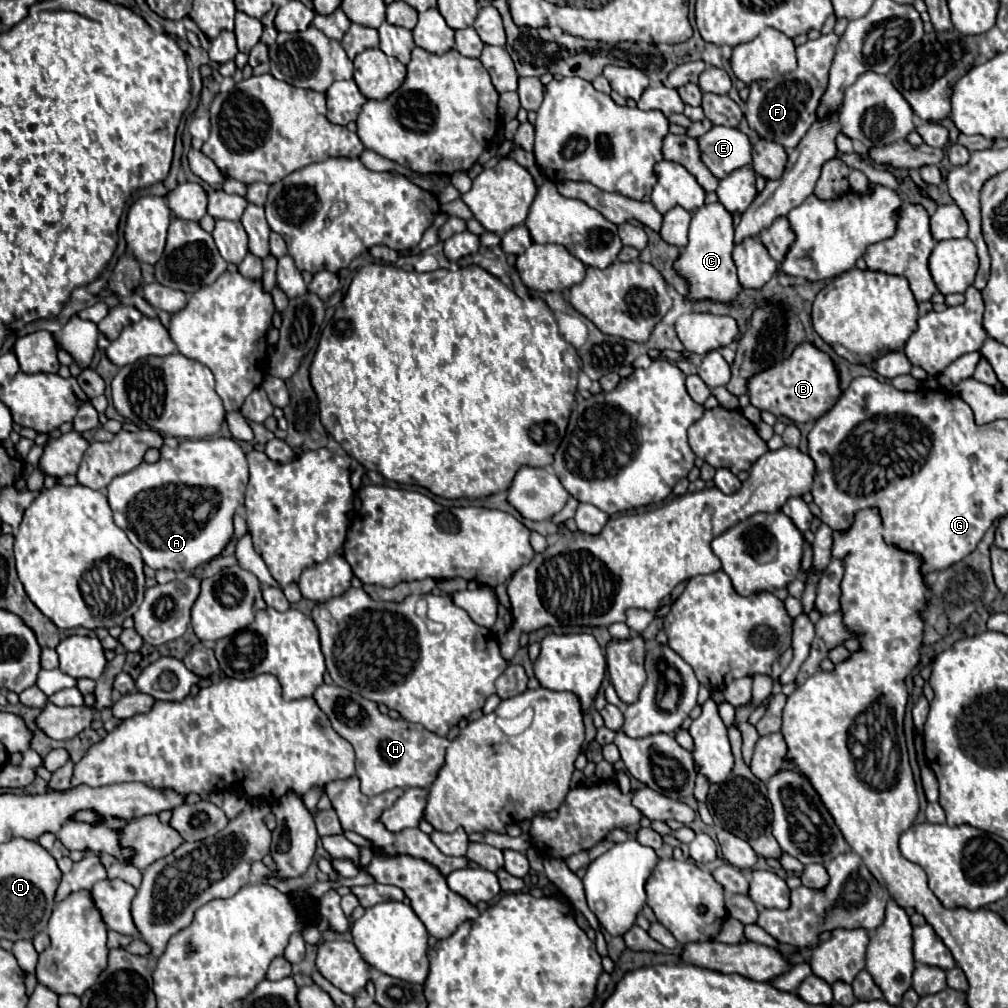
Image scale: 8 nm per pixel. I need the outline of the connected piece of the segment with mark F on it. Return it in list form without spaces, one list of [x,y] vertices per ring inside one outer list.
[[[826,34],[818,40],[808,40],[796,48],[798,68],[784,76],[774,76],[770,80],[760,80],[750,84],[750,96],[746,100],[746,120],[760,138],[778,142],[784,148],[794,148],[814,124],[814,110],[818,110],[818,98],[826,90],[826,78],[834,60],[834,50],[838,36]]]

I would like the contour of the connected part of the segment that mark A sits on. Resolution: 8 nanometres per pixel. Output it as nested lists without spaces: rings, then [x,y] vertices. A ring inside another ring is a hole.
[[[206,438],[206,440],[180,440],[176,450],[162,446],[162,460],[156,464],[142,462],[134,470],[114,478],[108,488],[108,504],[114,512],[114,522],[120,526],[128,540],[140,550],[142,560],[154,568],[168,570],[194,570],[196,566],[218,556],[228,540],[234,536],[232,518],[238,506],[244,504],[248,482],[248,462],[240,444],[232,438]]]

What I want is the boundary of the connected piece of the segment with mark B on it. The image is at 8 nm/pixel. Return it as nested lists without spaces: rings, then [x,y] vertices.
[[[810,342],[798,344],[790,358],[784,358],[774,366],[754,374],[754,378],[750,378],[750,382],[746,384],[752,406],[756,406],[758,410],[768,410],[776,418],[788,418],[794,424],[814,422],[822,418],[836,406],[842,394],[840,374],[834,360]]]

